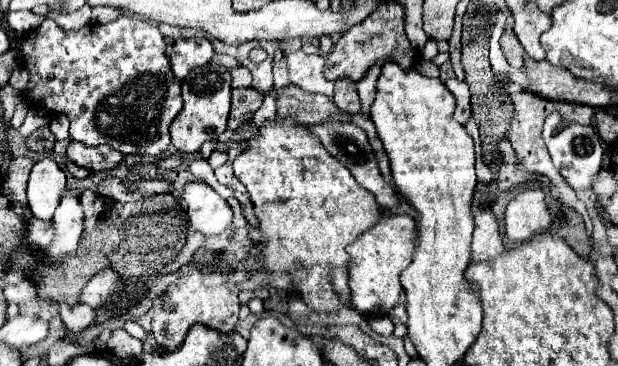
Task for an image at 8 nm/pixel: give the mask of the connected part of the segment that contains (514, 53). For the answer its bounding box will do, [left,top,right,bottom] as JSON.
[501,30,523,68]

